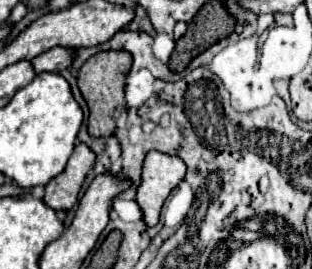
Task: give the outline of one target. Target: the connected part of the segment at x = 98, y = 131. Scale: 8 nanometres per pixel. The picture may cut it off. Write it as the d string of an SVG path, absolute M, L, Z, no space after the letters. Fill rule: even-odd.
M99 51L81 67L77 83L83 99L89 105L89 135L93 137L111 137L115 133L115 121L125 107L123 85L127 71L131 69L131 55L127 51Z

